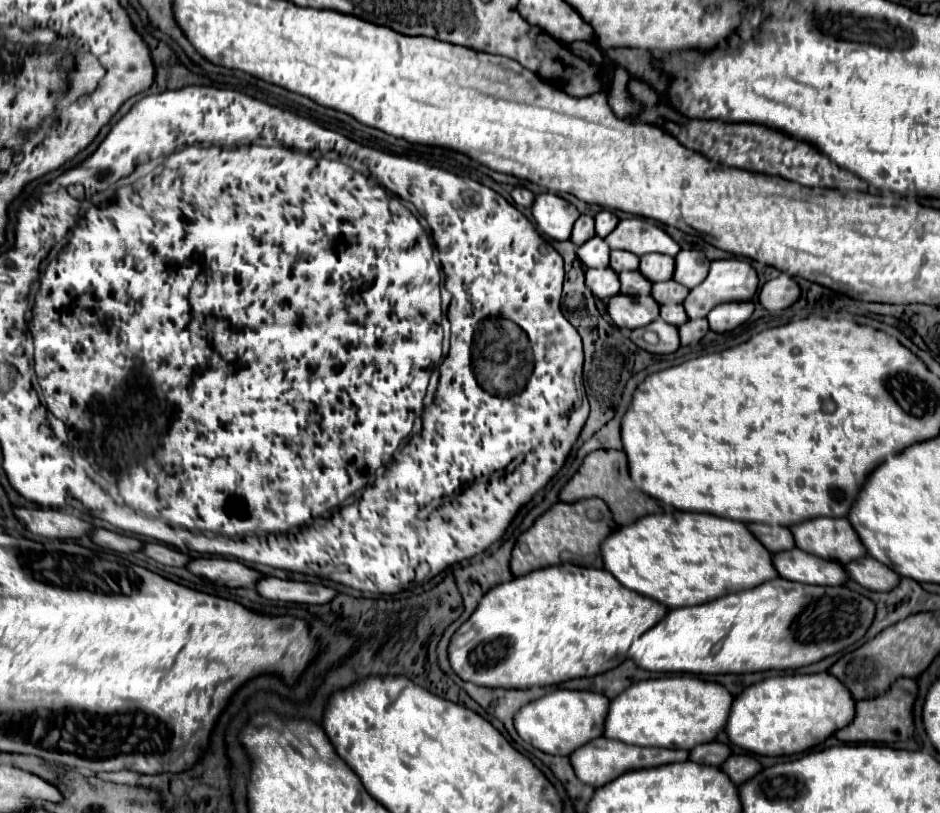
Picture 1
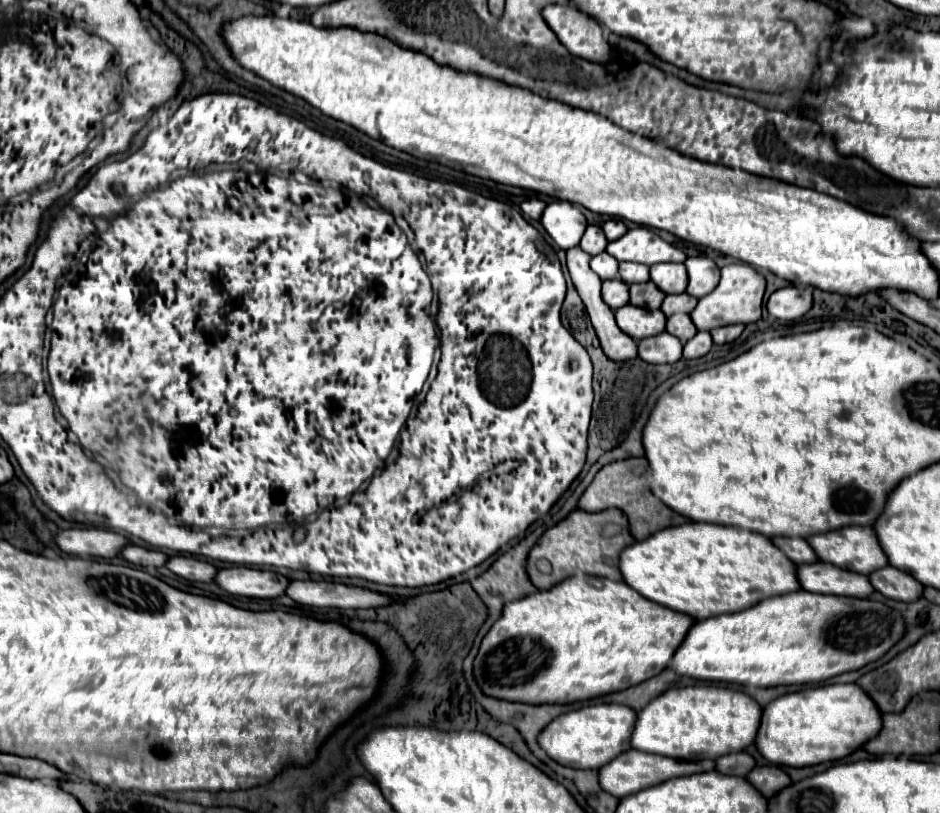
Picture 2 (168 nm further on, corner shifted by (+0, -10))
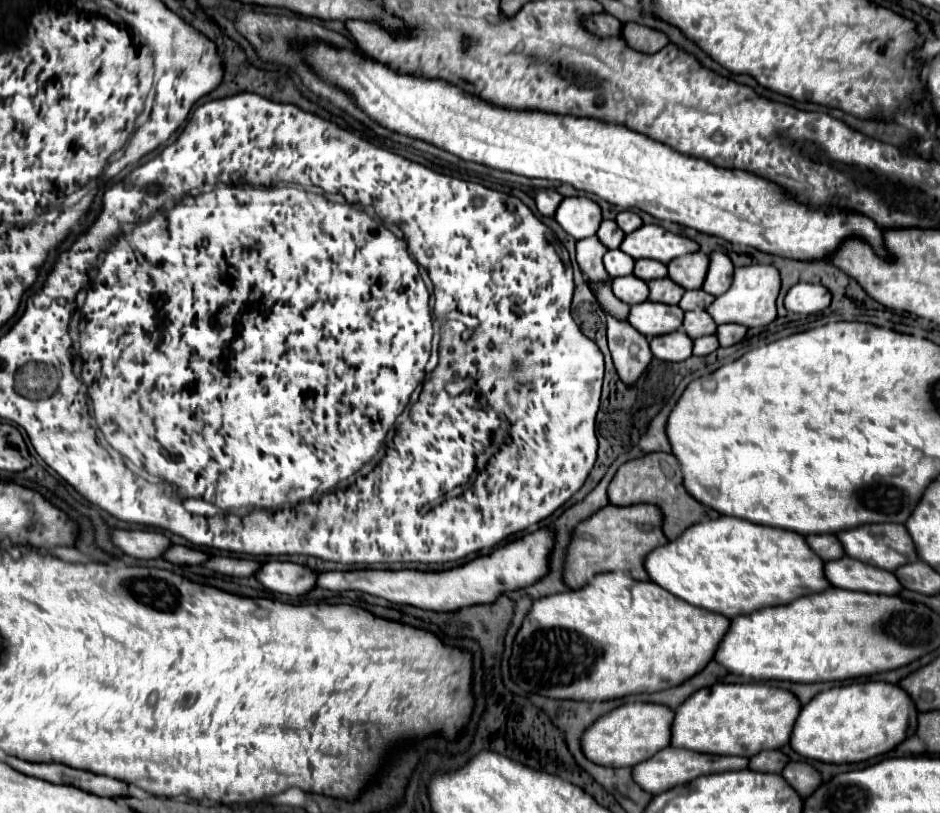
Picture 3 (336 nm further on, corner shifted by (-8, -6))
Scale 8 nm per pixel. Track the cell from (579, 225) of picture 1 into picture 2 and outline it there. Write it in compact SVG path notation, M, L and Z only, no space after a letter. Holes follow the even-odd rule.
M588 226L584 236L582 236L582 242L580 242L580 248L592 256L604 252L608 246L608 238L604 236L602 228L600 226Z

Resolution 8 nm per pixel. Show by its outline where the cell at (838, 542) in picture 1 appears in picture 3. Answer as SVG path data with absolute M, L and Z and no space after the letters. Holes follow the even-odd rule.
M864 524L864 526L852 528L852 530L842 530L840 534L836 534L836 538L840 540L846 556L860 560L864 564L870 564L870 566L888 570L888 572L894 572L898 566L904 566L908 562L918 560L916 550L912 546L912 540L908 538L908 532L900 524L884 524L884 526Z

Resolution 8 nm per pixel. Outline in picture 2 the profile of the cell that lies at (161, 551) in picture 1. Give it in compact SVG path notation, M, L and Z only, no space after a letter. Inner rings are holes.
M174 556L166 562L166 568L172 570L176 576L182 576L192 582L214 582L218 574L216 566L192 556Z

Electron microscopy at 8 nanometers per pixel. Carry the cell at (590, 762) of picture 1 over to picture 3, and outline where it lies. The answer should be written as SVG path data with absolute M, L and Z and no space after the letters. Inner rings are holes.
M672 746L660 750L652 758L632 766L632 780L650 794L660 794L672 786L690 782L692 778L698 778L700 774L714 774L724 770L740 770L748 766L748 758L742 756L712 756L712 754L696 754L690 750L672 750Z

